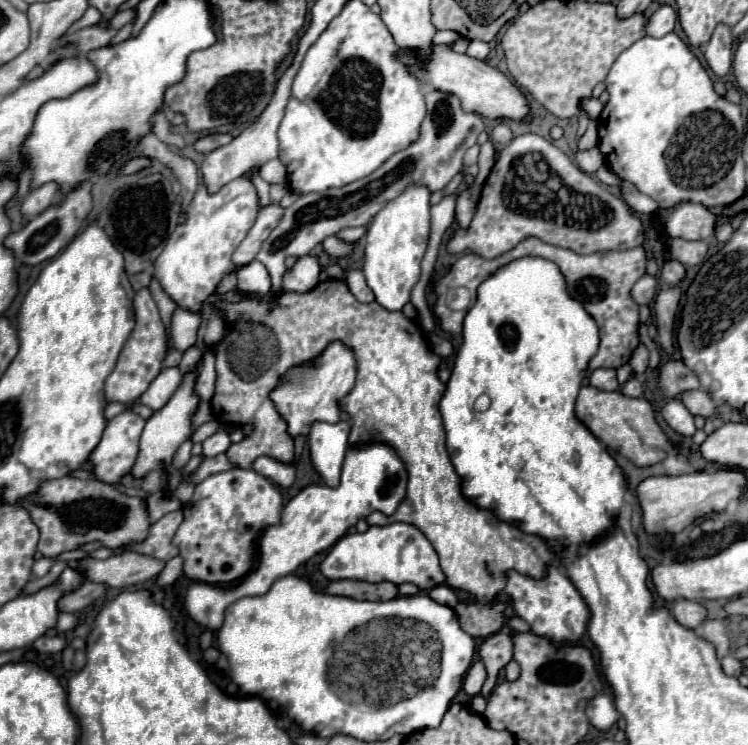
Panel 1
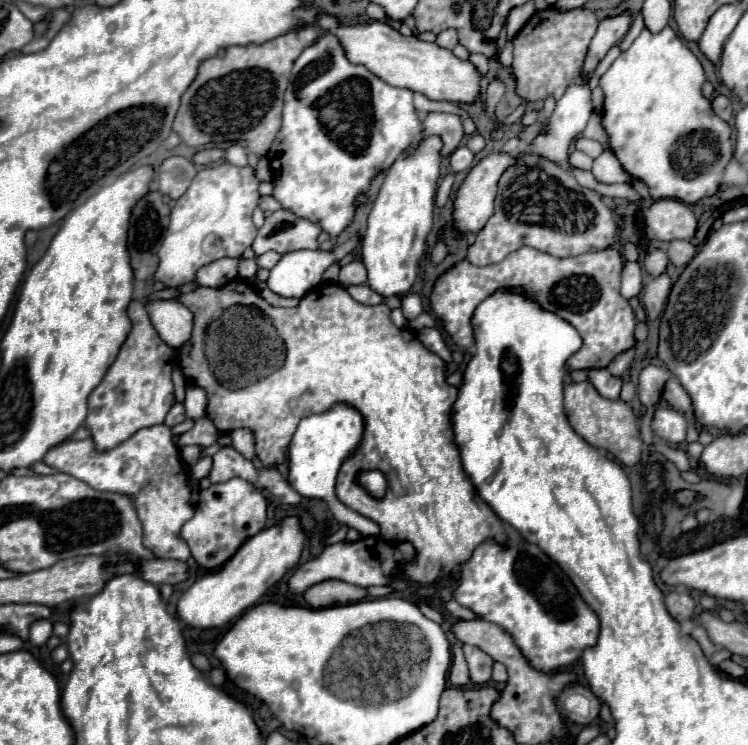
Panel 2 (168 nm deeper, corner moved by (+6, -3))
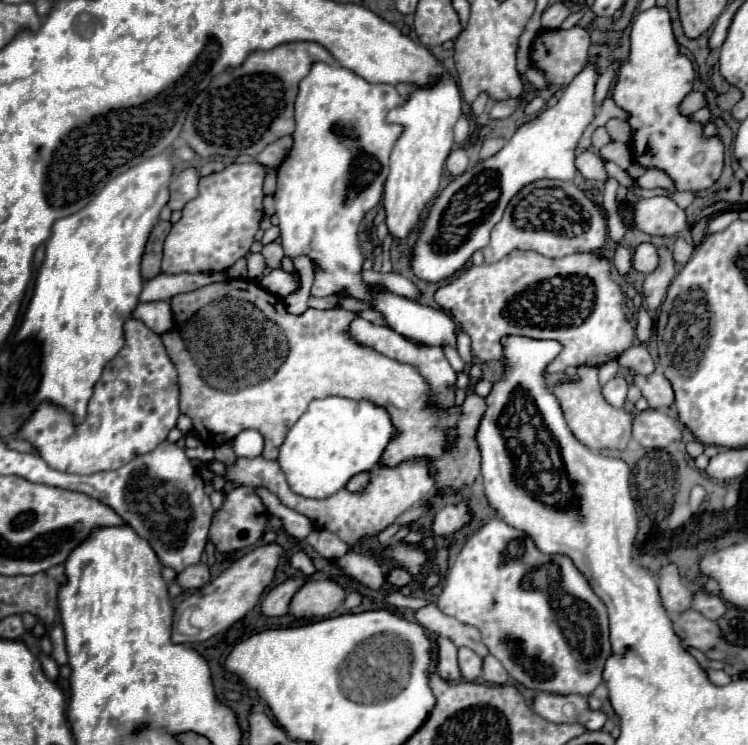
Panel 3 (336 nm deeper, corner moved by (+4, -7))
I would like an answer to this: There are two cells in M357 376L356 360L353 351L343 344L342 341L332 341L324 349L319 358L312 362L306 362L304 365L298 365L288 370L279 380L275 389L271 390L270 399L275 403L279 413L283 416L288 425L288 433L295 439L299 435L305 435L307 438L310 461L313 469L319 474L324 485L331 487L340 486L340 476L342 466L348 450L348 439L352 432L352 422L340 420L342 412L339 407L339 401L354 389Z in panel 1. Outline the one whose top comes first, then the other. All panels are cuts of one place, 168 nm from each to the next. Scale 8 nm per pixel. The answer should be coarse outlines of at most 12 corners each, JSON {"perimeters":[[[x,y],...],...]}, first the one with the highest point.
{"perimeters":[[[332,341],[288,370],[270,399],[295,439],[337,423],[354,389],[353,351]],[[315,421],[306,436],[324,485],[340,486],[351,421]]]}

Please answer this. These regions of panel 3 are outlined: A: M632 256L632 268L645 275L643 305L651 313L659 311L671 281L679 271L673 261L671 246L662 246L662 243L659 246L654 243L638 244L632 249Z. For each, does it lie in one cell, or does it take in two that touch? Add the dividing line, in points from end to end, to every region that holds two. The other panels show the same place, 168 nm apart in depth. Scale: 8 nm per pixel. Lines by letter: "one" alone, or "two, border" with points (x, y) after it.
A: two, border (658, 246), (656, 249), (658, 264), (645, 275)

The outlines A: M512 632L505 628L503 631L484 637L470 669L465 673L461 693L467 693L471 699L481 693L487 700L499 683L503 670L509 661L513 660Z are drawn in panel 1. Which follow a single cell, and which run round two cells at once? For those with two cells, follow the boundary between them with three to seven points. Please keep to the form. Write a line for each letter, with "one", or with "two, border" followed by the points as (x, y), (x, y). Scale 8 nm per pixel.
A: two, border (477, 657), (485, 669), (485, 680), (480, 689), (481, 692)

